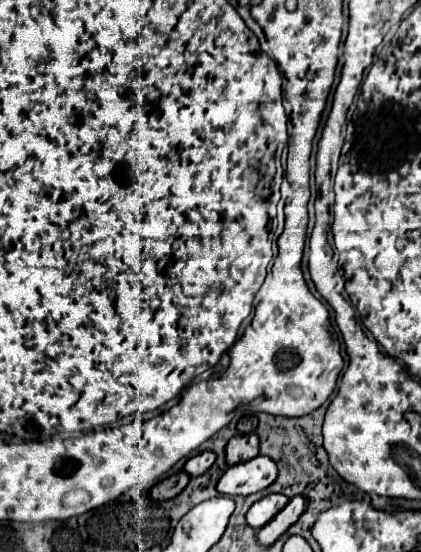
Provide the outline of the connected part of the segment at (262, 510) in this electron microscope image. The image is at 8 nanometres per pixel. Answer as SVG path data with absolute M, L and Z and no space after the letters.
M267 495L261 501L253 503L249 513L247 513L247 523L253 529L261 529L263 525L267 525L271 521L273 515L277 515L285 505L289 503L289 497L285 495Z

